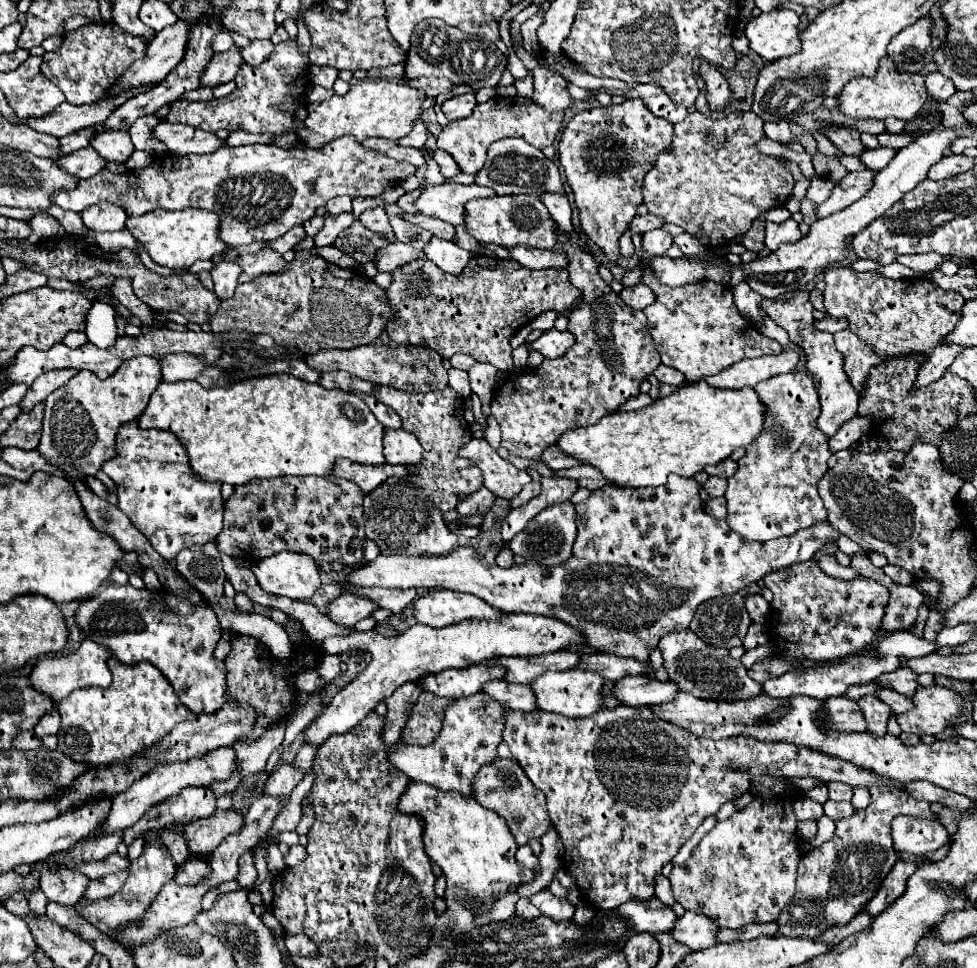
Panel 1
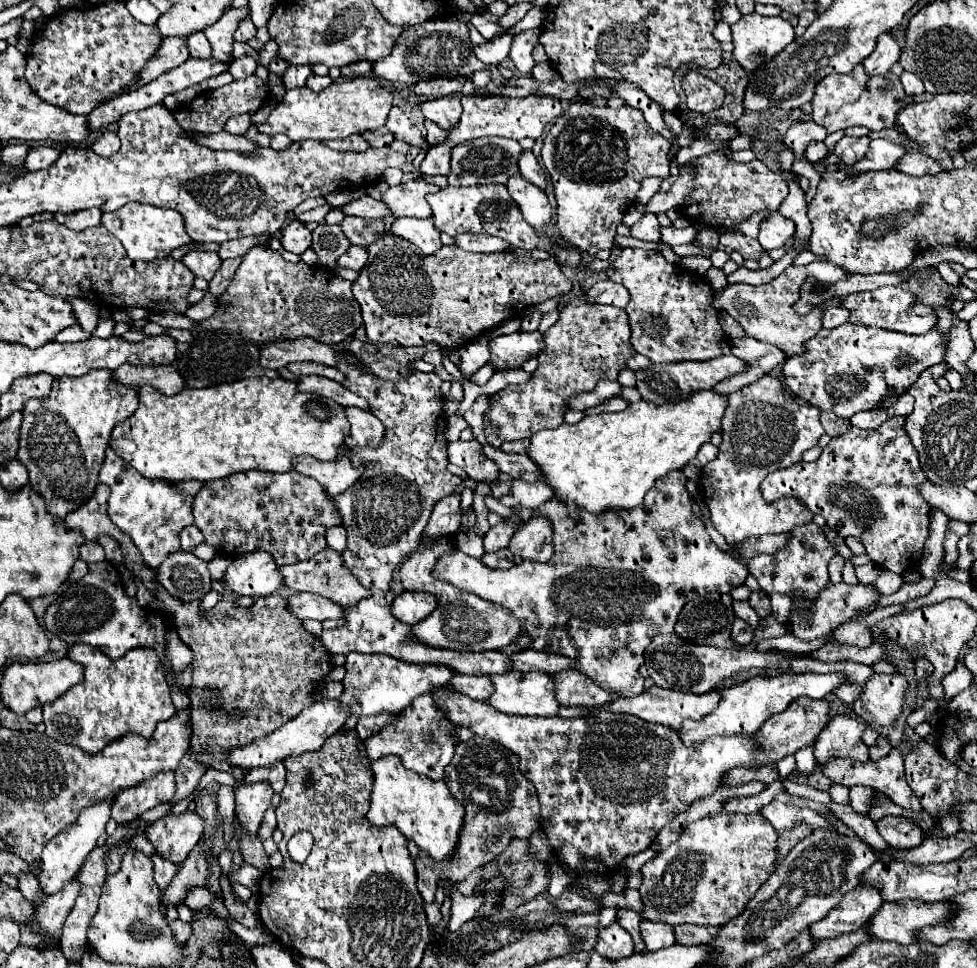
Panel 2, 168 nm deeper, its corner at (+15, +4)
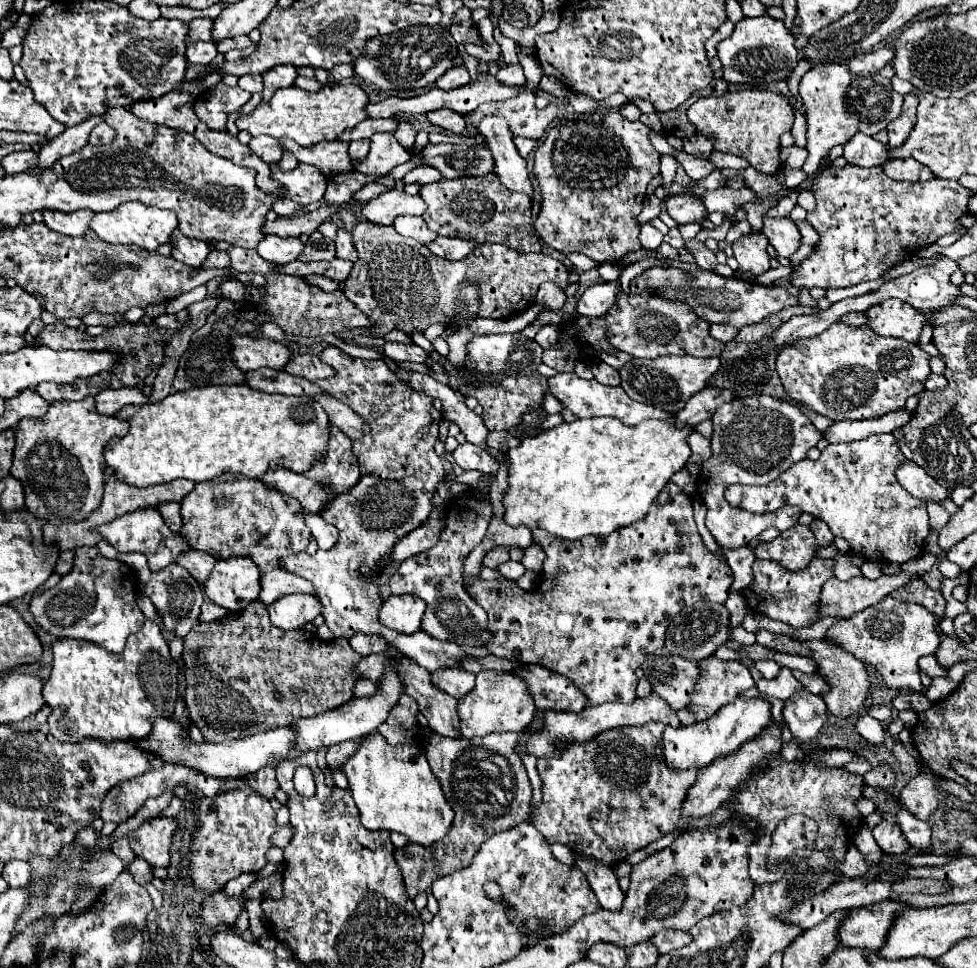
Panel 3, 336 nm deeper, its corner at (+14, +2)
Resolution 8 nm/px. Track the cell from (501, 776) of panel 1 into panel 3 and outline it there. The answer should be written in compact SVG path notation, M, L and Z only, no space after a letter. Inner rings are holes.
M432 733L428 741L424 741L430 769L442 785L446 801L454 811L454 821L446 839L440 843L422 847L408 841L394 851L394 861L402 871L410 899L430 889L436 879L468 867L478 847L490 835L516 827L530 817L532 787L520 755L514 751L516 741L516 733L494 733L478 739L450 739Z

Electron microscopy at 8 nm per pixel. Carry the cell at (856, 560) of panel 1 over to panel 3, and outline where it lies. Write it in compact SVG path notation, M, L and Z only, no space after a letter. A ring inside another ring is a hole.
M818 519L810 523L810 529L812 529L812 533L814 533L818 545L830 545L830 541L834 539L834 535L830 533L830 529L828 529L822 521L818 521Z

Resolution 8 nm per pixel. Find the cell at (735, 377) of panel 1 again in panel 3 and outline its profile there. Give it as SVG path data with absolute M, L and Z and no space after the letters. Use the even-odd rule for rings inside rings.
M658 357L658 359L630 359L618 373L622 377L620 387L628 393L630 399L640 401L640 403L650 403L652 407L678 413L686 401L704 389L708 381L714 377L714 373L720 367L718 357Z

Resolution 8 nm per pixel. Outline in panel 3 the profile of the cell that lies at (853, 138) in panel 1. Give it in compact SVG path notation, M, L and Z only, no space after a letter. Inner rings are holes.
M854 135L850 143L844 145L844 159L852 165L860 167L874 167L874 165L886 165L890 161L890 155L886 155L888 145L868 137L868 135Z

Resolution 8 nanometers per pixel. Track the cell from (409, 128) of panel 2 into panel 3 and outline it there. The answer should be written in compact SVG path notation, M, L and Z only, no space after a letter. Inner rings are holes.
M364 119L362 123L358 123L358 127L352 127L350 131L344 131L338 137L338 141L350 143L350 141L358 141L358 139L370 139L374 133L380 133L380 131L394 133L396 125L398 123L394 119Z

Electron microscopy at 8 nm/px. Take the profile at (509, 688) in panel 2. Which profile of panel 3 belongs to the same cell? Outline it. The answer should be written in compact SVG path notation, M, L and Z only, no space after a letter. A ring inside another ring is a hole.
M482 671L476 675L476 687L462 699L458 699L458 717L460 717L460 739L484 737L488 733L504 733L524 731L526 723L530 723L536 715L536 707L532 697L526 691L526 683L520 677L500 671Z

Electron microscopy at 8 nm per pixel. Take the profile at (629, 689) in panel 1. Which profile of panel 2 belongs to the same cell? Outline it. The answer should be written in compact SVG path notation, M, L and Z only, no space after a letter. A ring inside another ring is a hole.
M577 669L555 673L553 681L557 691L557 701L561 705L581 705L597 709L615 699L613 693L605 693L605 689L597 685L597 681L589 681L589 677L585 677Z

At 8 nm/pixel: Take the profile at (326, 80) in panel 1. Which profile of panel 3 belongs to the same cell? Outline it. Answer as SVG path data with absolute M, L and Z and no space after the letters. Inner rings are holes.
M278 65L278 67L274 67L274 69L270 69L270 71L266 71L264 73L264 99L266 101L270 101L270 97L278 91L278 89L282 89L282 87L290 87L292 85L292 81L296 79L296 69L294 67L290 67L290 65Z

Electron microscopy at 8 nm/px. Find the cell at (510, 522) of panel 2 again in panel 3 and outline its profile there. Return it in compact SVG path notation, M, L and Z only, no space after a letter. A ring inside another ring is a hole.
M496 547L484 557L484 565L490 569L498 569L502 563L508 561L508 549L506 547Z

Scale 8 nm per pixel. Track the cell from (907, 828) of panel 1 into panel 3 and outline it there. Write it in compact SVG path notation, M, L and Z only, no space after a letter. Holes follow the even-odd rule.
M882 819L874 829L872 829L872 835L878 843L878 847L884 851L884 853L890 853L890 855L902 855L908 851L908 843L906 839L902 837L902 831L896 823L892 821L886 821Z

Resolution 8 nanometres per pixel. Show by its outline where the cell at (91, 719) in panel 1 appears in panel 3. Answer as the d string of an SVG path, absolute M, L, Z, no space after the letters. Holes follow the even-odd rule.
M146 621L138 633L130 635L124 651L118 655L108 653L96 643L86 643L78 639L56 639L52 643L52 653L52 673L44 683L44 701L52 707L52 715L48 717L52 737L60 741L100 739L106 743L126 741L130 737L142 739L150 733L152 723L158 717L172 717L178 699L178 667L176 661L170 657L168 643L154 621Z

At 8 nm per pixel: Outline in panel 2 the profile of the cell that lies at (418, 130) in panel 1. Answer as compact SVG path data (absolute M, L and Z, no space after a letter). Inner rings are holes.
M381 127L381 129L377 129L377 131L369 131L369 133L365 133L363 135L365 139L367 139L367 143L371 145L371 147L389 147L391 143L393 143L393 133L387 129L387 127Z

